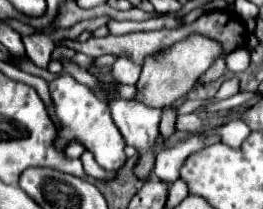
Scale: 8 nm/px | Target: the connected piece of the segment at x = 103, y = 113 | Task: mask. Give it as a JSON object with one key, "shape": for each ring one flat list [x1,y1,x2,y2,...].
{"shape":[[64,74,60,78,56,78,54,82,50,82,50,98,56,110,56,118,58,118,58,136,54,140,54,148,64,150,68,146,68,142,76,140,80,142,86,150,90,150,96,158,96,162,104,168,104,170,118,170,122,168,126,154,124,154,124,138,118,130,118,126,114,124,112,116,110,116,110,108,106,108,106,102,98,100,86,86,82,86,80,82,76,82,72,76]]}

